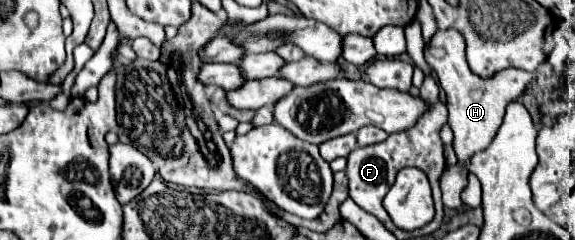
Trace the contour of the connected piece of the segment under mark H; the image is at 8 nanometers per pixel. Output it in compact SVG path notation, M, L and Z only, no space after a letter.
M437 30L437 34L433 36L433 42L431 42L429 46L425 46L425 60L427 60L427 64L435 70L437 78L439 78L439 84L441 84L441 88L443 88L445 94L447 94L449 126L451 126L451 130L453 130L453 134L455 134L453 148L455 148L457 158L459 158L457 166L449 166L449 168L445 170L445 174L441 176L443 204L445 204L447 208L459 208L459 206L461 206L461 192L463 192L463 188L465 188L465 176L463 176L463 172L467 170L467 166L465 166L467 158L469 158L471 154L475 154L477 150L483 150L483 148L491 142L491 138L493 138L493 134L497 132L497 126L501 124L501 118L503 118L503 114L505 114L505 106L507 106L509 102L513 102L513 100L525 90L527 84L531 84L534 80L538 79L541 74L543 75L543 73L540 70L527 72L516 68L509 68L509 70L503 70L501 74L497 74L497 76L493 76L493 78L485 78L485 80L483 80L483 78L477 78L477 76L473 76L473 72L469 70L469 64L465 62L465 42L461 42L461 34L457 34L457 30Z

